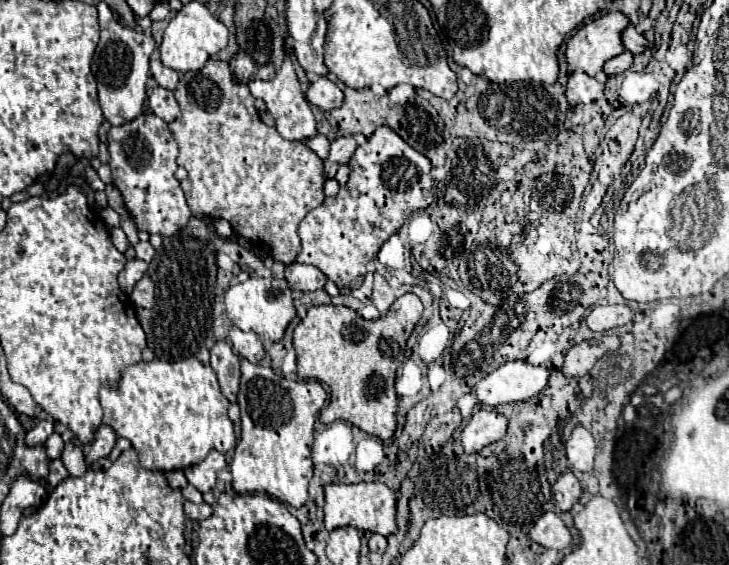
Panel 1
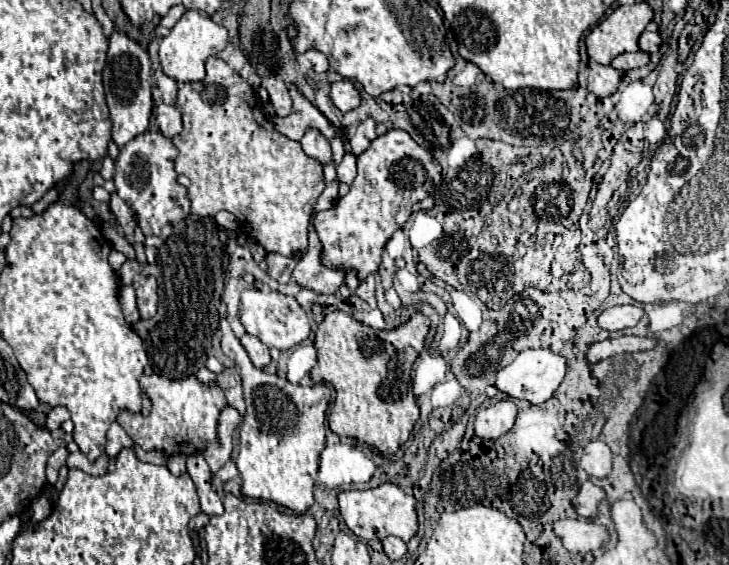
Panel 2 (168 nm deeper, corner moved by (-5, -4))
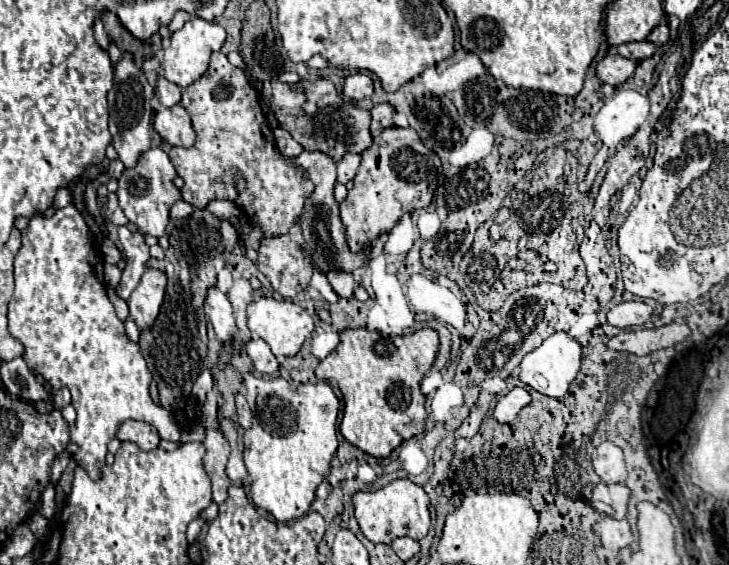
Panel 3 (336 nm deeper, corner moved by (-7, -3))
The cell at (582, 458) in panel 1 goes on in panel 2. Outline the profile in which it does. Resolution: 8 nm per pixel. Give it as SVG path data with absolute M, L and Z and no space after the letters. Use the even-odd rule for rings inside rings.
M591 440L583 450L581 466L587 474L591 474L595 478L605 478L611 474L611 458L613 458L613 454L605 442Z

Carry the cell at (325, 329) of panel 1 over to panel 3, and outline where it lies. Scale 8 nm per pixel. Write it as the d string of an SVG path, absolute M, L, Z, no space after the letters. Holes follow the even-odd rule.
M431 327L419 329L409 337L393 337L393 341L369 329L343 329L335 351L315 369L317 379L337 385L343 395L341 435L373 457L389 457L405 439L421 435L427 411L419 383L433 365L437 349L439 337Z

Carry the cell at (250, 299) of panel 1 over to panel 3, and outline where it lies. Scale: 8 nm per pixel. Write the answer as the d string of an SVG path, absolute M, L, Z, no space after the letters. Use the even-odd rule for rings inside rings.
M259 297L257 301L249 303L247 307L247 319L249 319L249 331L271 347L275 355L295 355L303 341L313 333L313 319L311 315L297 303L289 299L275 299L275 297Z

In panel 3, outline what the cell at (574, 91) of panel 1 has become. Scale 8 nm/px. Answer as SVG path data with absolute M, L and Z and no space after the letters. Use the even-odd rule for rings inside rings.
M609 53L597 63L597 77L601 83L609 83L617 87L617 85L623 85L633 75L635 67L637 65L633 61L627 61L617 53Z

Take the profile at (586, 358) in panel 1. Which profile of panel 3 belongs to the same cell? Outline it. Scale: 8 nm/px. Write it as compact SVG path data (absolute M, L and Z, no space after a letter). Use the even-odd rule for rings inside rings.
M671 323L659 329L635 329L621 331L613 339L609 339L607 347L613 351L627 351L635 355L647 355L665 347L673 347L675 343L689 337L689 327L685 323Z

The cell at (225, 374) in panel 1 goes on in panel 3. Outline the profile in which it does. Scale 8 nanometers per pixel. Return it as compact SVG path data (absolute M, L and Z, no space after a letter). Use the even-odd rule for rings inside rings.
M235 393L235 405L237 405L237 417L239 417L239 425L243 429L249 429L251 427L251 409L245 401L245 397L241 393Z

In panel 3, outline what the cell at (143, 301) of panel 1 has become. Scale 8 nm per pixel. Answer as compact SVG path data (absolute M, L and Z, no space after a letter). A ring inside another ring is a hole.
M147 269L137 285L137 289L129 297L129 317L137 323L137 327L149 329L159 315L159 307L163 303L167 277L159 269Z

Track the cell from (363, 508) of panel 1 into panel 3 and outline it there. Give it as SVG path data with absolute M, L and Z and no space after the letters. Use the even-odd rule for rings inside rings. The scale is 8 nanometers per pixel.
M395 479L377 491L359 491L353 495L353 507L361 533L373 543L389 545L395 537L403 535L419 541L429 531L429 497L423 487L411 483L409 479Z

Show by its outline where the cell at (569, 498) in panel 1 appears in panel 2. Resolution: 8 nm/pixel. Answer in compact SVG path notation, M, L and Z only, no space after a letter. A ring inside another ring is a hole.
M587 480L585 484L581 484L579 494L573 500L573 506L577 508L577 514L579 516L597 518L597 514L599 514L599 502L603 498L605 498L605 490Z

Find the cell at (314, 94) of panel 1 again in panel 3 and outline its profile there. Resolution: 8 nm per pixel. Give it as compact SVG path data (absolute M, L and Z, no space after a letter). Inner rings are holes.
M355 73L355 75L347 75L345 77L345 85L343 85L343 95L353 99L353 101L361 101L373 95L373 81L371 77L363 75L363 73Z

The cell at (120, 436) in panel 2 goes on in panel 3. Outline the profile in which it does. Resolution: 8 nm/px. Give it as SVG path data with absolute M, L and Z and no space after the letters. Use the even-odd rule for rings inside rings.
M125 421L119 425L117 429L117 435L115 435L119 441L131 441L131 443L137 443L141 449L145 451L151 451L159 445L159 433L153 425L145 423L145 421Z

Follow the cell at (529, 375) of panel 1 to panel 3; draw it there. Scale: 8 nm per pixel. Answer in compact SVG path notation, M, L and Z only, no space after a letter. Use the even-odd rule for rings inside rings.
M561 331L545 339L537 349L533 349L521 359L517 367L517 379L547 397L563 397L571 381L575 379L579 365L581 365L581 345Z

